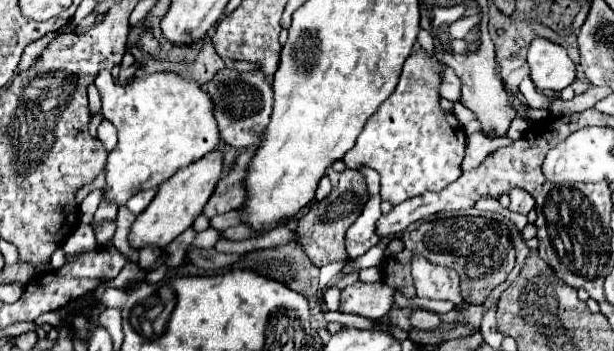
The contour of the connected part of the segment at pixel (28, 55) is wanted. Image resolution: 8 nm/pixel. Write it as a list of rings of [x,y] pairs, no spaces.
[[[53,31],[53,33],[47,33],[45,37],[41,37],[41,39],[29,43],[29,45],[25,47],[23,55],[21,55],[21,63],[19,63],[17,71],[23,71],[23,69],[31,67],[31,63],[41,55],[41,51],[43,51],[43,49],[45,49],[45,47],[47,47],[47,45],[49,45],[57,35],[59,35],[59,31]]]

